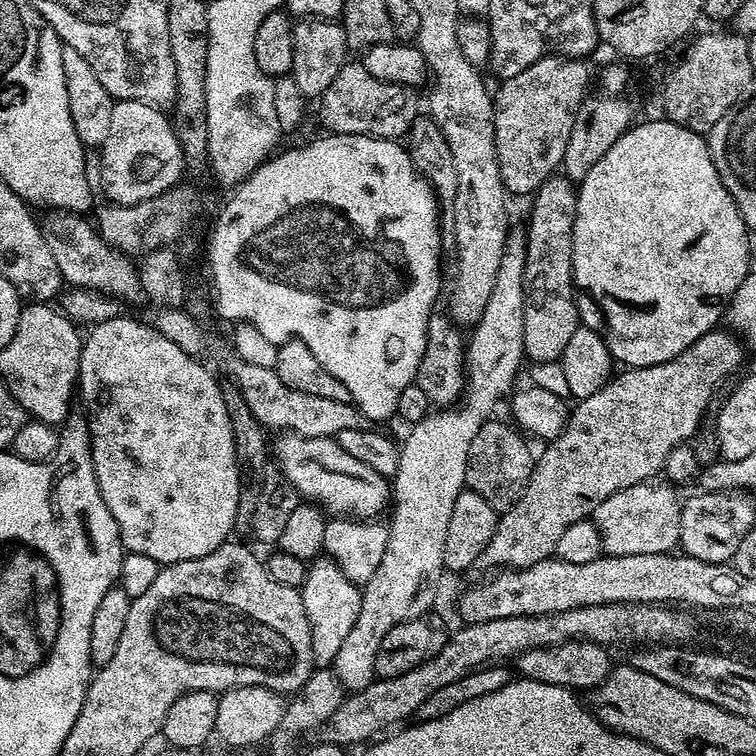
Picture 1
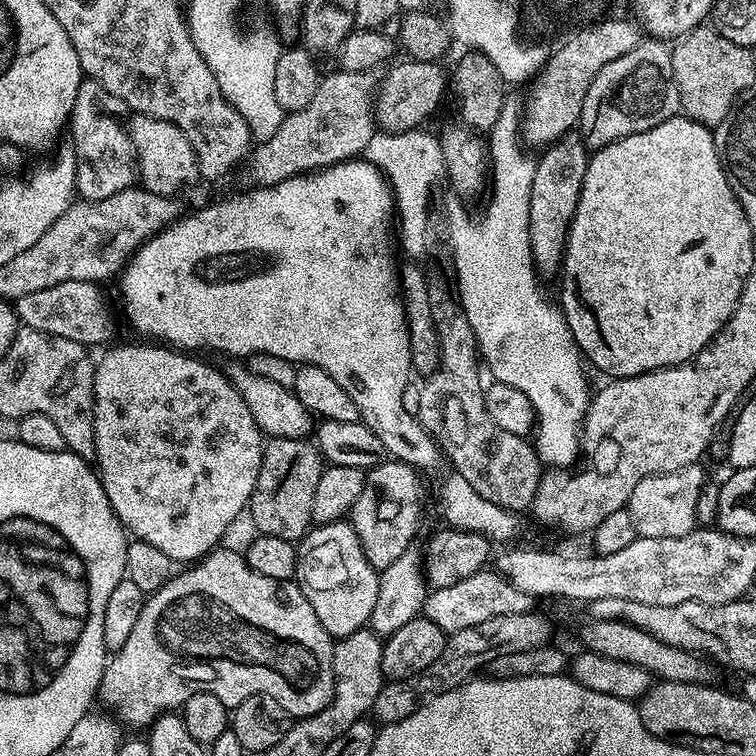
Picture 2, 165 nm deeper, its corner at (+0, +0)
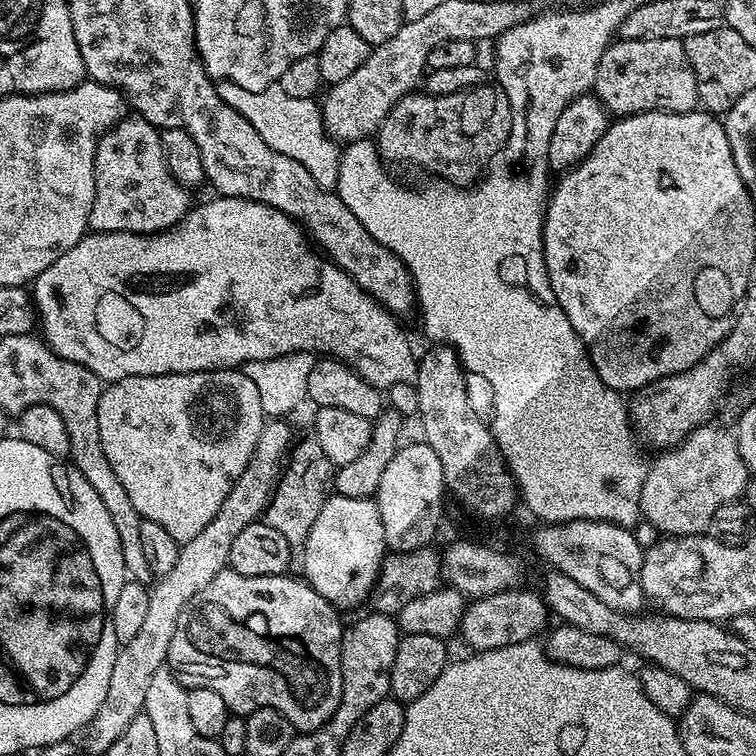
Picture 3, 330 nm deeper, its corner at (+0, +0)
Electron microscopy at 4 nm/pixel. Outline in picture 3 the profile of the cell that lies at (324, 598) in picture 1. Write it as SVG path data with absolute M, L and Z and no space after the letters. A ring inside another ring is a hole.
M335 494L324 501L318 518L310 529L304 552L303 579L330 602L333 608L356 608L373 595L384 562L386 545L382 530L382 514L372 498L346 498Z

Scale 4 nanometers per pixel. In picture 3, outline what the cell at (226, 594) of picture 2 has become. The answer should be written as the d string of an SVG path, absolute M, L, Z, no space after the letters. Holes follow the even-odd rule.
M231 570L219 572L210 582L210 586L198 590L194 598L182 610L178 618L178 626L174 630L174 638L170 638L168 647L167 667L176 675L178 682L183 688L205 688L214 690L226 702L229 713L247 714L259 708L273 708L281 712L296 727L297 733L313 732L327 724L329 718L334 714L334 710L340 701L342 694L342 662L340 661L340 651L344 641L345 625L340 624L337 609L333 608L322 594L318 594L303 579L295 580L292 574L282 576L263 576L262 578L250 578L246 574L238 574Z

